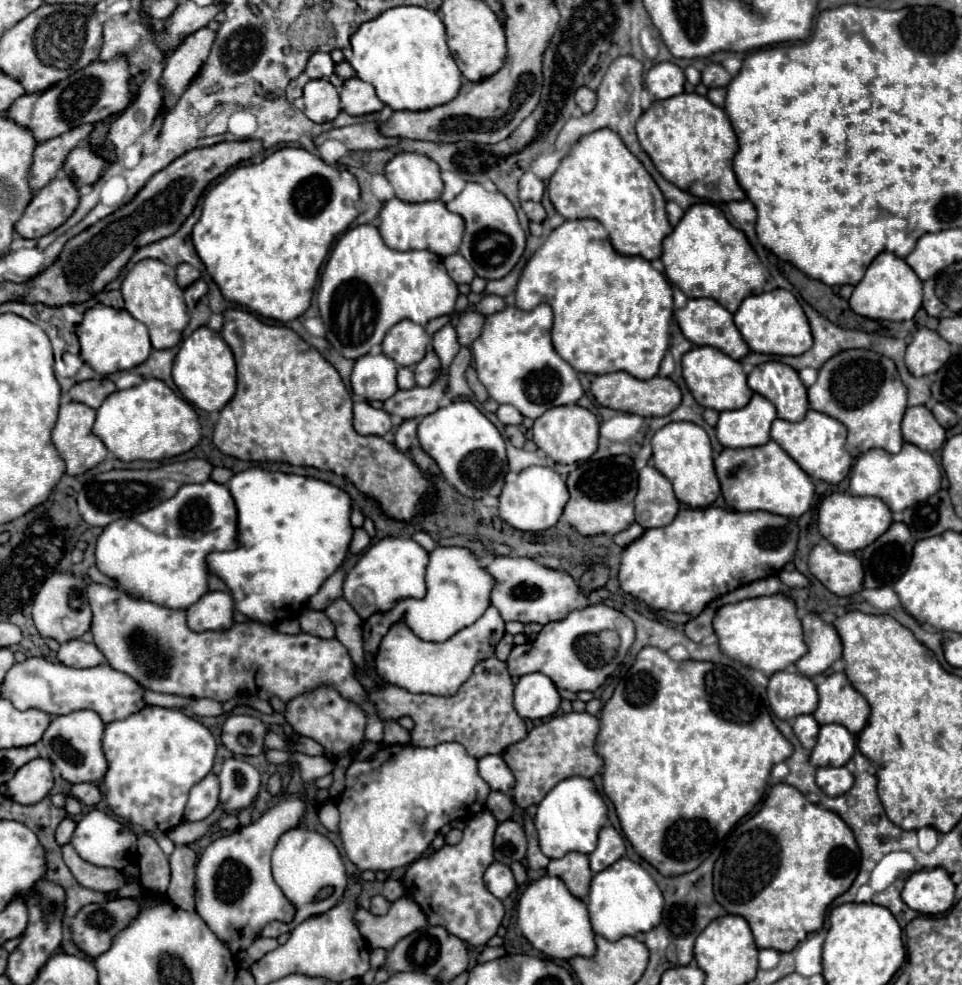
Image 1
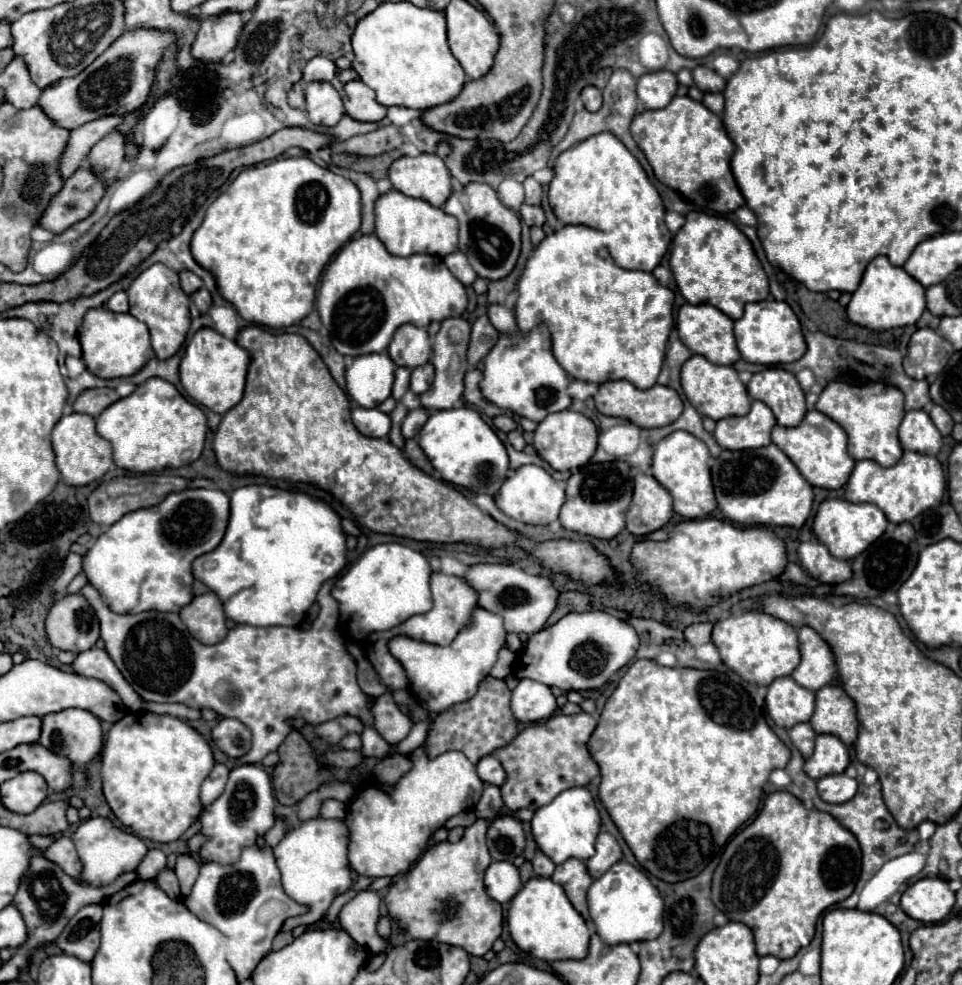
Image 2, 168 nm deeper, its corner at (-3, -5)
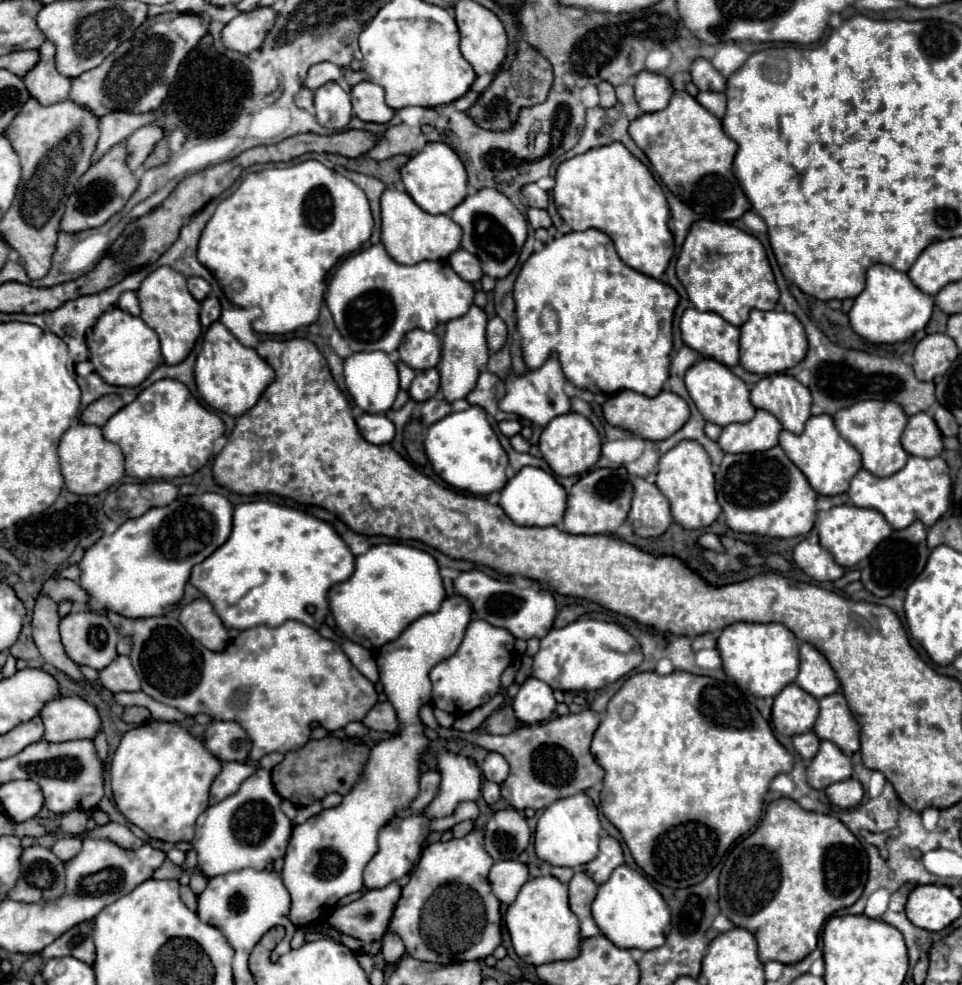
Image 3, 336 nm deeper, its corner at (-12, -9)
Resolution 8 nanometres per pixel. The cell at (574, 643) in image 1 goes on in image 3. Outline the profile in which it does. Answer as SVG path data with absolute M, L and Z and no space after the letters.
M577 619L563 629L551 629L541 639L539 653L533 657L533 677L559 691L595 691L601 689L643 661L639 641L617 623Z

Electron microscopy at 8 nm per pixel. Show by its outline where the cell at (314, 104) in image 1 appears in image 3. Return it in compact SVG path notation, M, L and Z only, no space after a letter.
M325 83L315 91L315 111L319 125L331 131L343 131L353 117L349 95L339 83Z

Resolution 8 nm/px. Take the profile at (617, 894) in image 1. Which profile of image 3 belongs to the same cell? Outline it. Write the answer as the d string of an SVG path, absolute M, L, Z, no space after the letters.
M629 865L617 867L611 873L609 881L599 887L591 911L601 933L621 949L657 949L665 943L669 935L669 905L665 903L661 893L639 871L631 869Z

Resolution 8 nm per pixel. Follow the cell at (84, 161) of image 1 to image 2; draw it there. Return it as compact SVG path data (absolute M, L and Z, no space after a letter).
M112 131L92 147L88 161L102 179L114 181L118 177L120 165L124 163L124 145L126 145L126 137L120 131Z

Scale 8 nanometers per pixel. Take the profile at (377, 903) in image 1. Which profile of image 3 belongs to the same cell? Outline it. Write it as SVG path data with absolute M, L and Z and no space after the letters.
M385 933L381 953L387 963L397 963L405 955L405 945L397 933Z

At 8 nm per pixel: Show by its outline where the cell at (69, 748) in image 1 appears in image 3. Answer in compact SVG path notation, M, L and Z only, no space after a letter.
M61 697L41 709L45 741L63 743L77 739L95 739L101 731L101 717L93 705L81 697Z

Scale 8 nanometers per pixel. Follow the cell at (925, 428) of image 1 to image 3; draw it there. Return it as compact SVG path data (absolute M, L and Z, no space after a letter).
M917 413L909 417L909 423L901 437L903 449L917 457L937 457L943 451L943 437L937 423L927 413Z

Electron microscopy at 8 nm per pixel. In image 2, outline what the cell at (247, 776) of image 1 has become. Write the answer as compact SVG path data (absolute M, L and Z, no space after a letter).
M260 765L234 767L224 793L200 813L200 833L206 837L206 843L200 847L200 859L204 863L220 861L220 865L232 865L240 857L240 849L254 845L258 837L264 837L272 829L276 821L274 803L270 777Z

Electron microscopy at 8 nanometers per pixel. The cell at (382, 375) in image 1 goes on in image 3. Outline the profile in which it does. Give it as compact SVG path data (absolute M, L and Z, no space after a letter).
M371 351L371 353L353 353L345 359L345 385L355 401L367 413L385 413L391 409L397 391L399 391L399 373L389 353Z

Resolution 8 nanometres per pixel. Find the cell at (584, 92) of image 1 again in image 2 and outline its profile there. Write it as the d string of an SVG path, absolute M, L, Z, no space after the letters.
M588 85L588 87L582 89L582 101L584 101L584 107L588 111L598 111L600 105L602 105L602 91Z

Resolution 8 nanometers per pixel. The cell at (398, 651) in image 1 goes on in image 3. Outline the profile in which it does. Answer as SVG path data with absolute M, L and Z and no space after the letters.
M473 619L467 627L465 639L449 659L437 663L429 677L433 683L431 703L451 715L463 715L475 707L485 705L499 691L499 677L505 667L513 661L515 637L505 627L489 625L483 619Z

